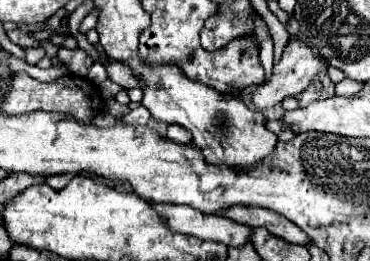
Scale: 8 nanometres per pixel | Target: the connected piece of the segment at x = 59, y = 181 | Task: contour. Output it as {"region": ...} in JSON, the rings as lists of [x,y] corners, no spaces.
{"region":[[[57,174],[57,176],[47,176],[45,178],[45,184],[49,184],[53,190],[61,190],[65,188],[65,184],[75,178],[75,174]]]}

